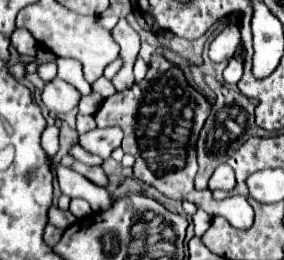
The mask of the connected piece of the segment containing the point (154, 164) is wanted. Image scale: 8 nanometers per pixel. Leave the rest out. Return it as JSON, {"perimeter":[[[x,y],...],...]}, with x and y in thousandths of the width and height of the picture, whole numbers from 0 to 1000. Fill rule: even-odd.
{"perimeter":[[[539,212],[511,304],[496,319],[475,319],[461,342],[363,381],[327,450],[342,465],[342,488],[412,481],[433,496],[433,581],[475,604],[468,673],[489,696],[546,719],[602,765],[683,781],[743,835],[799,835],[799,850],[842,865],[842,881],[877,881],[891,858],[891,796],[863,758],[835,750],[835,773],[820,758],[768,773],[736,727],[694,731],[683,719],[680,681],[694,642],[687,550],[722,458],[736,450],[736,427],[743,412],[729,381],[658,327],[644,281],[567,212]]]}

